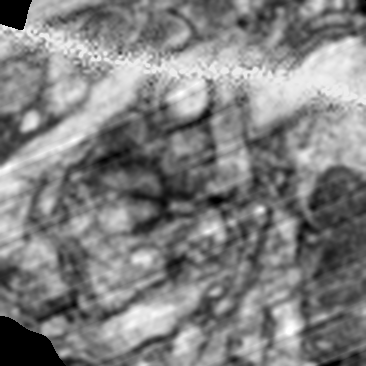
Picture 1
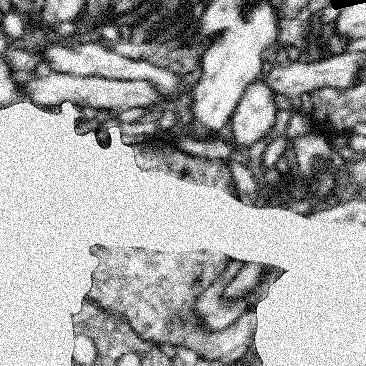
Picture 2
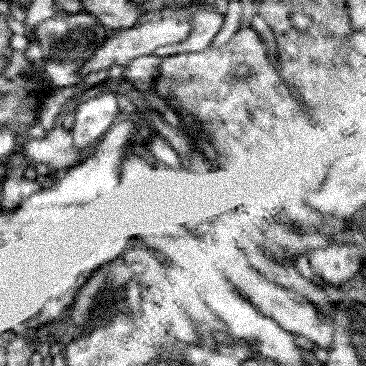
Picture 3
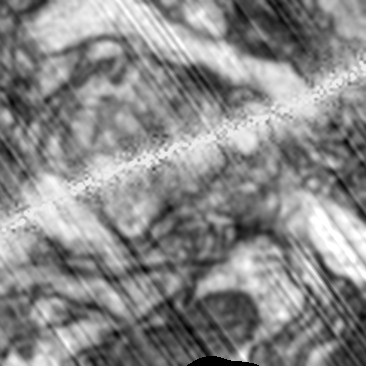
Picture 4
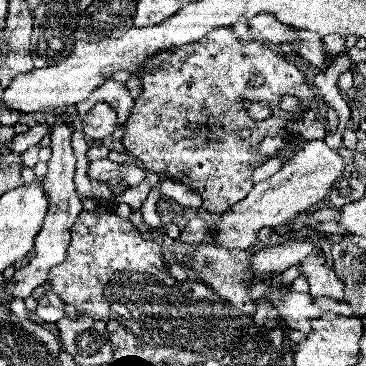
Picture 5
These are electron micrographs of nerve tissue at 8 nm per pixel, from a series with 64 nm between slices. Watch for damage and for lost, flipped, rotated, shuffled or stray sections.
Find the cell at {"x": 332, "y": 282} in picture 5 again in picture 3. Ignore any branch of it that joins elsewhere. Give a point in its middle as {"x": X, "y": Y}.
{"x": 162, "y": 234}

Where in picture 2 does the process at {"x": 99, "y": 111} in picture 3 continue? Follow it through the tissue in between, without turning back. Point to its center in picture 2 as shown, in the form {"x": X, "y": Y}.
{"x": 255, "y": 114}

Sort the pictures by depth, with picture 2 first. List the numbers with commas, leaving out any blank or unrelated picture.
2, 3, 1, 4, 5

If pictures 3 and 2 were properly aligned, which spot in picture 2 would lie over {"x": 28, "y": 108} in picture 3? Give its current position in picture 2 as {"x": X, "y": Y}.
{"x": 327, "y": 104}

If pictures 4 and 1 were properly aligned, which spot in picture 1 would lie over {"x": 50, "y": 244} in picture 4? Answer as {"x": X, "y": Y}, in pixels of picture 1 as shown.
{"x": 195, "y": 321}

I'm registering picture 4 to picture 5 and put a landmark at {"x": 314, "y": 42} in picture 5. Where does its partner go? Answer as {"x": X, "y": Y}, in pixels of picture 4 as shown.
{"x": 48, "y": 68}

